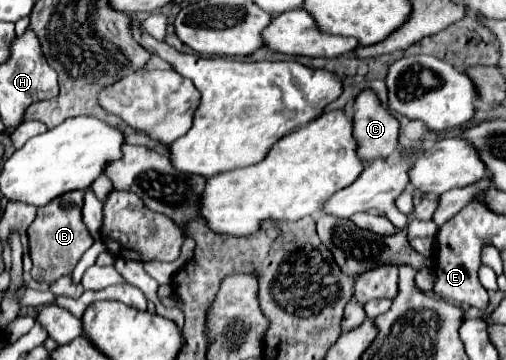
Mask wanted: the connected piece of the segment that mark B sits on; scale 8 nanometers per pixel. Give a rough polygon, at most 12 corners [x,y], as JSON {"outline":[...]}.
{"outline":[[83,191],[37,209],[27,229],[31,275],[71,275],[93,245]]}

